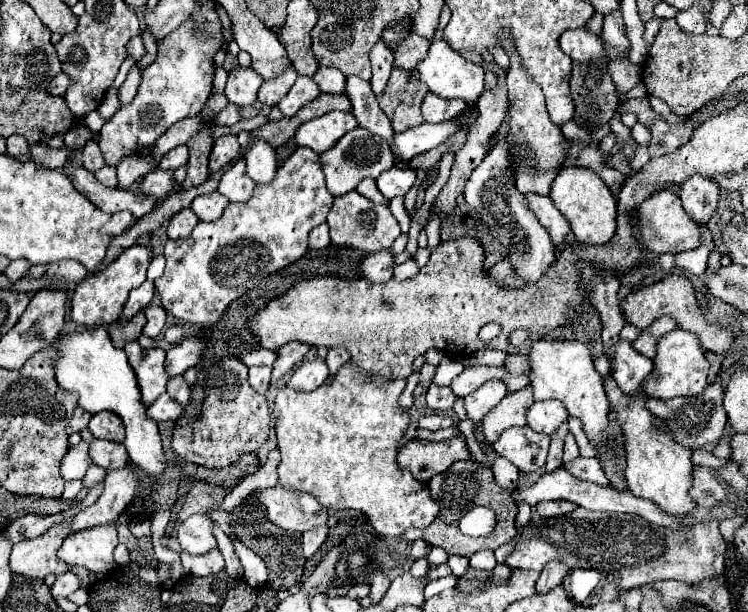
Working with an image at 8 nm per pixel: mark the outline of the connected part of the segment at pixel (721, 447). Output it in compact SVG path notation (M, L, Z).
M725 437L719 441L714 448L713 454L717 458L730 459L732 455L732 449L730 446L730 437Z

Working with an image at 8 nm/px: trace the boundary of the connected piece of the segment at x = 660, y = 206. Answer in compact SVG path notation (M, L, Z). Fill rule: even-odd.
M669 189L655 191L631 215L633 215L631 217L631 225L637 227L645 247L649 251L653 251L653 253L681 253L681 251L695 249L695 247L701 245L701 233L699 233L697 223L683 209L679 195L669 191Z

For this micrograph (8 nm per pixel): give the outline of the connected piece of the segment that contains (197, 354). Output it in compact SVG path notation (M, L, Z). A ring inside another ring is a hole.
M187 337L167 351L167 373L173 377L195 367L205 353L205 341L201 337Z

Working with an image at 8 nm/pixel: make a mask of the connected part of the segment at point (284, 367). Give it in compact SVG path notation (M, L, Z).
M291 341L291 343L283 345L283 347L277 351L279 357L277 357L277 363L275 363L275 367L273 367L273 377L271 377L271 381L277 381L277 379L285 377L287 373L291 373L293 367L299 365L299 363L305 359L305 355L309 353L309 349L311 349L311 345L305 345L305 343L301 343L301 341Z

